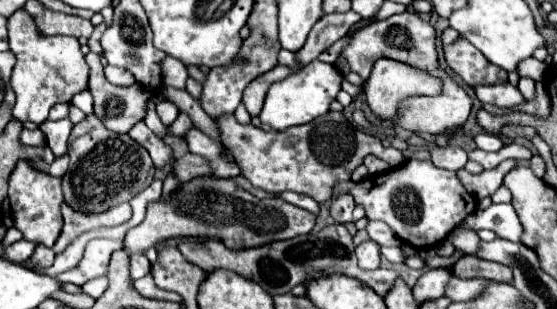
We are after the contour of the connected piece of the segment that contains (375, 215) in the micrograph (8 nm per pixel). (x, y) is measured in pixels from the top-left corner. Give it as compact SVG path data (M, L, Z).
M409 160L399 168L369 178L361 182L337 184L333 196L341 192L353 194L355 204L365 206L365 216L369 220L385 222L401 240L411 242L417 250L431 248L445 240L451 228L463 222L463 218L477 208L477 200L463 188L455 172L437 168L431 162Z

